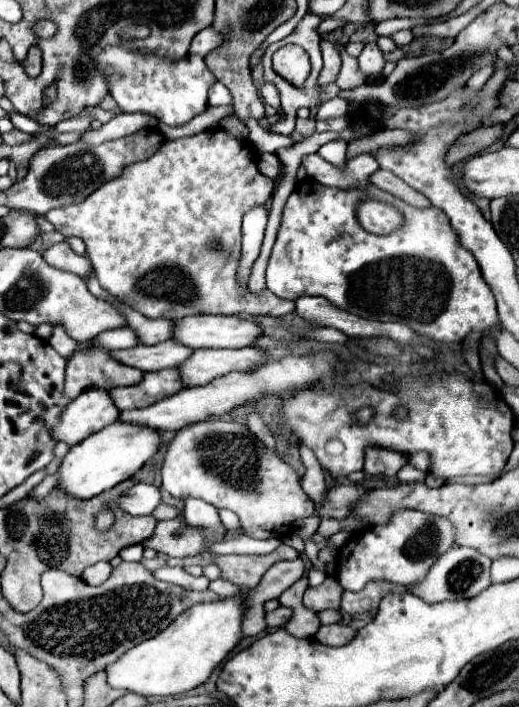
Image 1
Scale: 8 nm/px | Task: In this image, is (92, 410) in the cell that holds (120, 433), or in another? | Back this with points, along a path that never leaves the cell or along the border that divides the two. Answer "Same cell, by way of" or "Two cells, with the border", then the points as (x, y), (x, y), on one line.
Two cells, with the border (70, 447), (79, 444), (79, 442), (92, 436), (95, 432), (103, 430), (105, 426), (118, 421)

